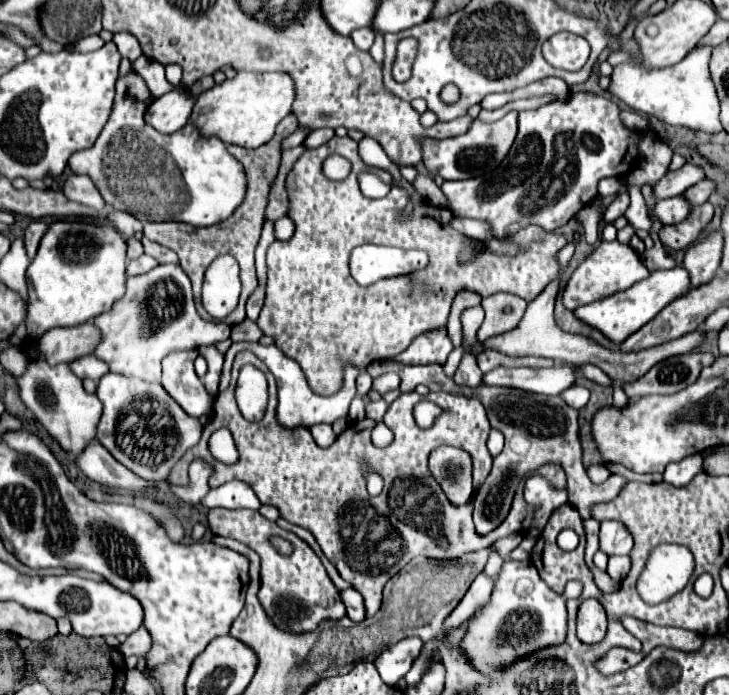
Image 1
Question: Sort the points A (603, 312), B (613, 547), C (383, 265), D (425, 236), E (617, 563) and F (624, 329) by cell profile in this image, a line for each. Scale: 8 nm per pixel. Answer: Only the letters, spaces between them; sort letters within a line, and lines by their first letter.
A F
B
C
D
E

